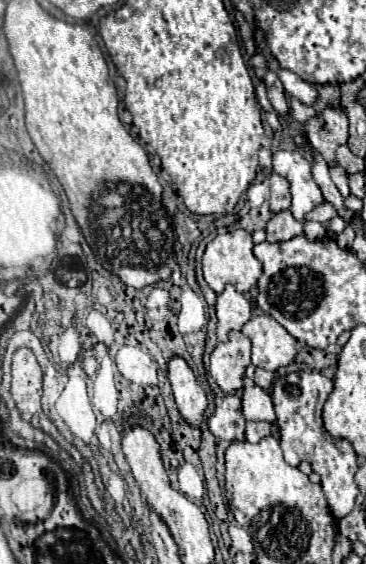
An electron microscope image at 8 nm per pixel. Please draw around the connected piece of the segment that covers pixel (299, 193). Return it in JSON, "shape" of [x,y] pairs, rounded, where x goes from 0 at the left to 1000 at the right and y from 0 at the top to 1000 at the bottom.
{"shape":[[[760,266],[749,273],[749,305],[792,323],[803,387],[831,390],[831,379],[885,358],[880,340],[847,316],[847,287],[814,266]]]}

